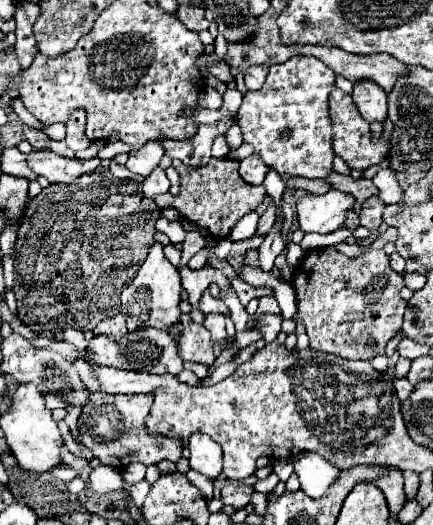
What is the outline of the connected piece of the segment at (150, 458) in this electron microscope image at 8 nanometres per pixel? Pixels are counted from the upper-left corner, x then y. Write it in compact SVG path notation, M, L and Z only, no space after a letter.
M92 393L88 403L84 405L84 425L80 425L82 441L88 449L92 449L94 457L104 465L126 467L132 461L140 461L144 465L154 465L162 459L178 461L182 457L182 443L178 439L168 439L164 435L150 435L146 429L146 417L154 403L154 395L108 395L108 393Z

